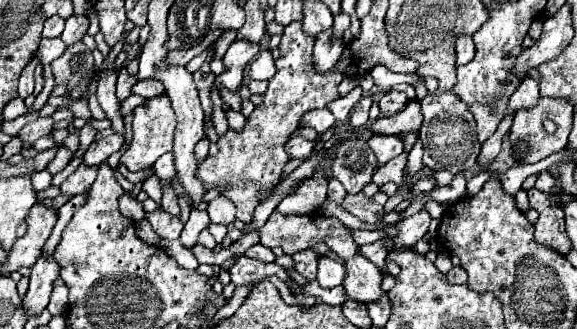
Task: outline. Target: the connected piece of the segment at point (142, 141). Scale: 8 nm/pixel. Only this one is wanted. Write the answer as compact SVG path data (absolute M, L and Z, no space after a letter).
M157 96L151 98L147 104L135 108L135 118L133 118L133 142L121 156L121 164L131 170L139 172L145 168L151 168L159 156L165 152L173 150L173 132L176 127L176 115L169 104L167 96Z

